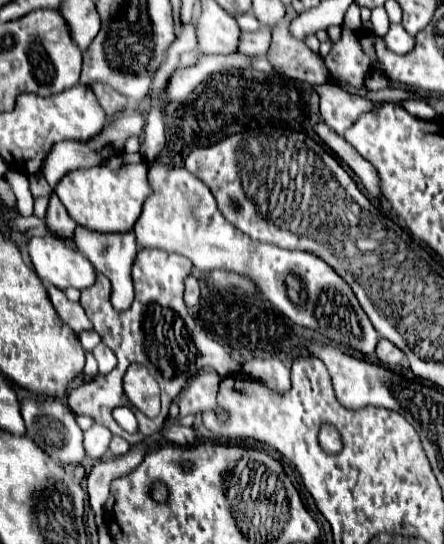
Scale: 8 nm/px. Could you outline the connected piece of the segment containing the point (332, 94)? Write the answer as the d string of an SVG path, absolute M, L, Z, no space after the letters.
M335 83L313 85L313 91L319 95L321 119L337 133L343 135L363 113L373 111L373 101L367 97L351 95Z

